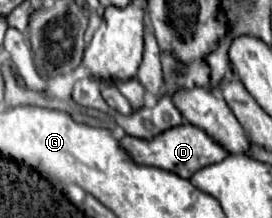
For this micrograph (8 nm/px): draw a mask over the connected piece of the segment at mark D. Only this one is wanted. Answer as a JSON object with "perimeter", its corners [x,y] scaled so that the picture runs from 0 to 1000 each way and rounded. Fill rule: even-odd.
{"perimeter":[[[680,560],[665,578],[643,578],[643,587],[621,587],[577,624],[563,624],[555,642],[526,642],[526,633],[504,633],[504,624],[474,624],[460,615],[445,642],[438,642],[445,679],[482,716],[482,734],[496,752],[533,752],[533,761],[577,761],[592,780],[614,780],[614,789],[636,789],[665,817],[702,817],[724,780],[768,761],[768,752],[790,752],[790,743],[813,743],[835,697],[790,661],[746,596],[732,596],[724,578]]]}

